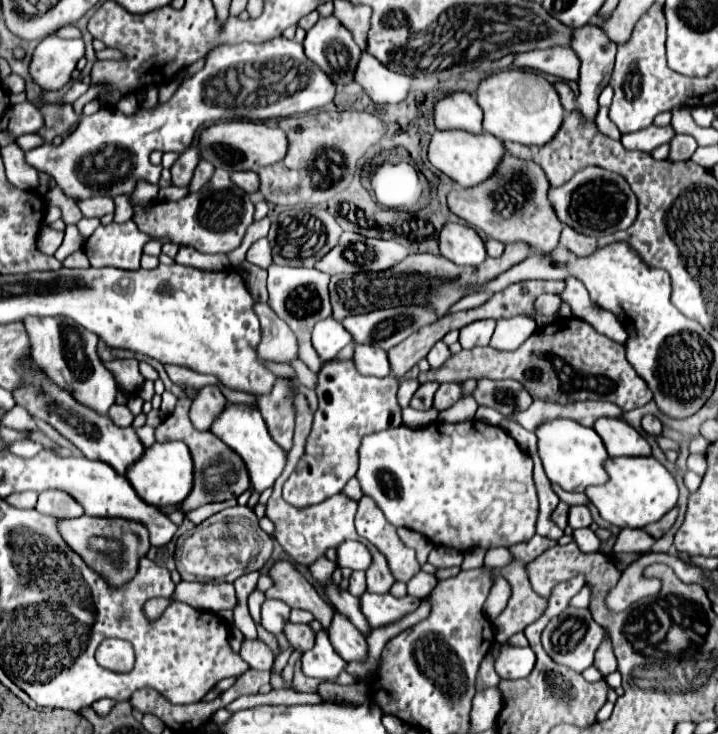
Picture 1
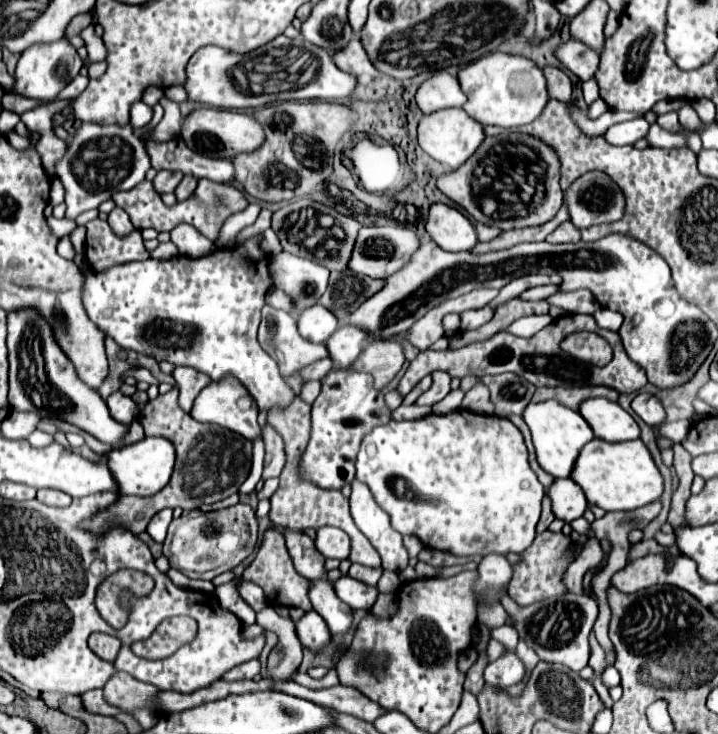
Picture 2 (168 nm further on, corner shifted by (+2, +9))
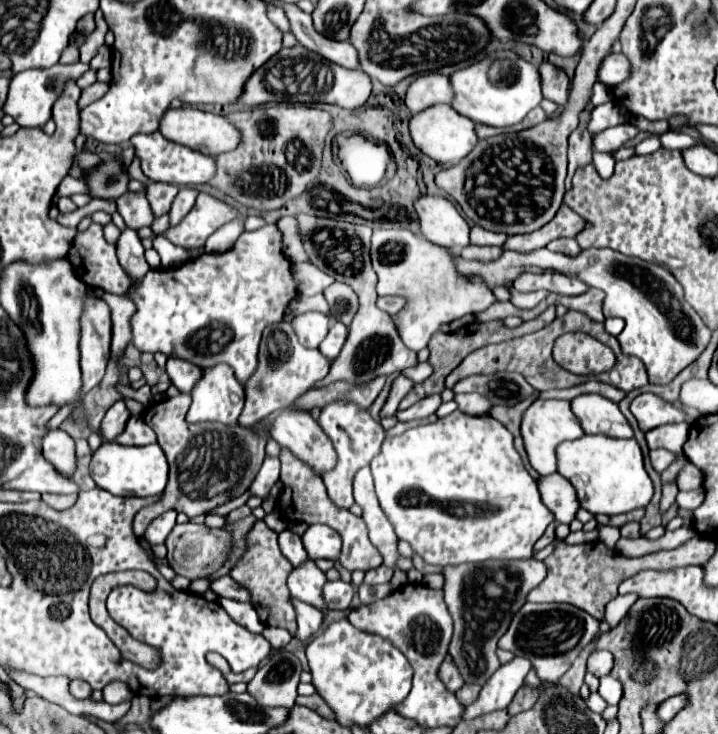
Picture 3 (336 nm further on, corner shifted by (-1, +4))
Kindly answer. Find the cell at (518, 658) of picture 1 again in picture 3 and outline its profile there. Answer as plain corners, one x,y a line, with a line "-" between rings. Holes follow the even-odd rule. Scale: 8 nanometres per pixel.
514,658
512,662
502,664
492,674
492,678
482,686
480,698
474,704
466,706
464,718
476,718
484,712
506,708
512,702
516,690
522,686
528,670
530,670
530,662
524,658

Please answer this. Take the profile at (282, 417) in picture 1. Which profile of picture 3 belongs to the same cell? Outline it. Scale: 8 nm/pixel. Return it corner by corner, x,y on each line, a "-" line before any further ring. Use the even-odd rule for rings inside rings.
266,456
256,480
250,486
252,496
264,498
270,492
270,488
278,482
278,478
280,478
280,460
276,456

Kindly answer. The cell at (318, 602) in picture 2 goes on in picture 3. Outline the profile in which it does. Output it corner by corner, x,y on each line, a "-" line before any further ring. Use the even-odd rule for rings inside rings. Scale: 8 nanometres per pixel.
312,560
302,564
300,568
294,568
292,574
288,576
290,594
294,598
298,598
300,602
312,604
314,608
318,608
324,614
330,610
328,604
324,604
324,598
322,598
322,588
324,588
326,582
328,582
326,574

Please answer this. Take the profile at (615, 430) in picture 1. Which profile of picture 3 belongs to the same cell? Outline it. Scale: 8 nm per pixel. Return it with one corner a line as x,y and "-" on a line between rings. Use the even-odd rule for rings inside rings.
584,394
572,400
572,412
580,420
586,434
604,434
610,438
634,438
634,432
620,412
618,404
600,396

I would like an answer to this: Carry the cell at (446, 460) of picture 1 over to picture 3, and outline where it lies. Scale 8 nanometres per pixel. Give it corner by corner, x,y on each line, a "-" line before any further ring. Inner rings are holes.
456,410
450,416
446,416
444,420
436,420
434,424
422,424
422,426
406,430
400,436
386,438
382,442
380,454
370,462
370,470
372,470
378,502
380,502
382,510
386,512
386,516
390,518
390,522
394,524
398,538
406,540
424,558
426,564
456,566
456,564
464,564
464,562
476,564
476,562
486,562
486,560
526,560
526,558
532,558
536,540
544,534
546,526
554,520
552,512
540,500
536,480
528,474
528,470
522,464
520,454
514,448
512,432
508,432
508,428
504,428
504,424
500,424
492,416
470,416
470,414
464,414
464,412

